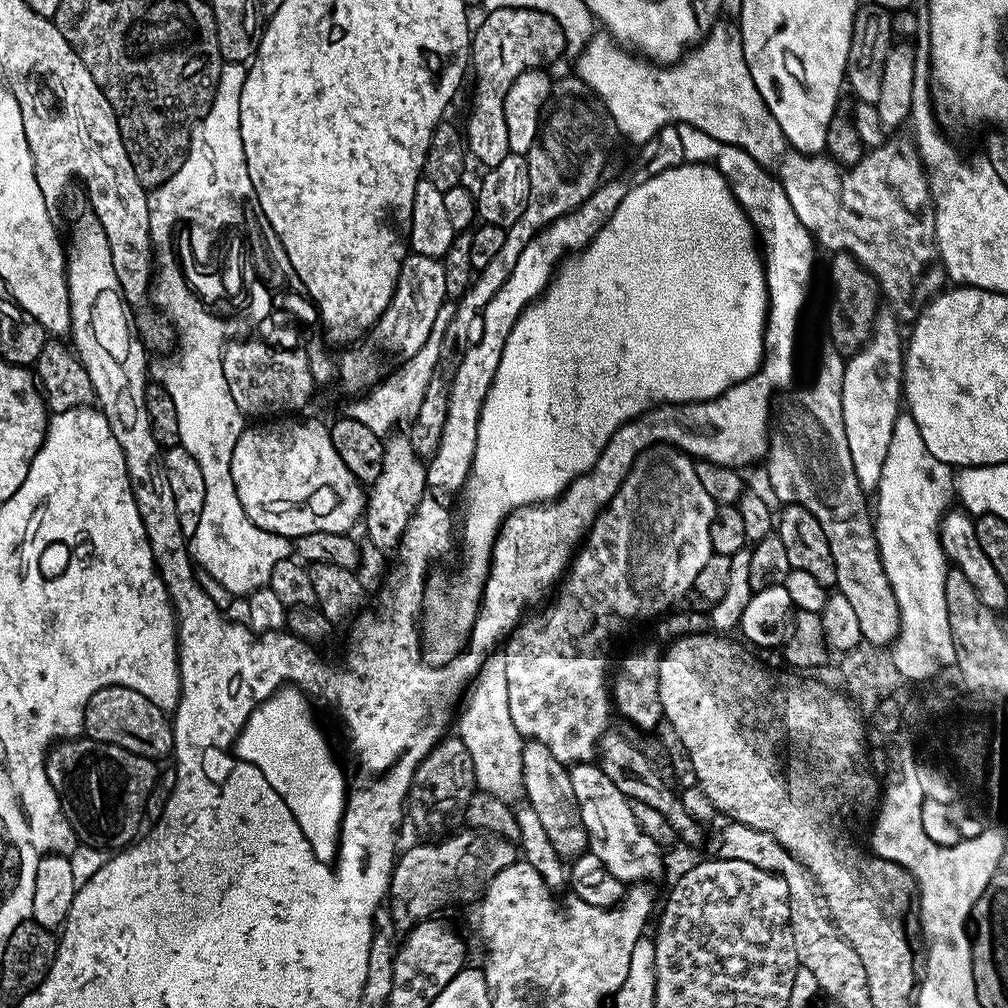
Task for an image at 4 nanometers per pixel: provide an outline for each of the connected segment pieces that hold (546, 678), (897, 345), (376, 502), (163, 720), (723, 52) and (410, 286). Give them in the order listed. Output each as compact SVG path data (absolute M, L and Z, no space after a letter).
M655 444L640 453L614 498L592 523L563 577L564 589L545 610L540 625L536 628L531 618L525 619L503 645L510 718L525 741L542 742L565 766L597 759L600 740L610 728L608 719L614 716L607 672L608 647L623 624L659 617L695 589L702 565L714 554L710 546L710 518L714 518L717 507L698 482L693 457L687 452L670 444Z
M888 306L877 309L872 336L845 363L842 382L843 425L849 443L854 472L865 494L875 493L881 480L893 437L894 422L902 410L904 378L904 334L900 332L897 313Z
M389 435L384 440L382 474L378 474L376 481L367 489L367 504L362 517L362 527L368 531L365 532L366 538L384 554L390 553L391 548L393 551L399 545L406 526L428 487L425 461L420 461L415 446L406 437L396 435Z
M110 686L98 690L90 698L84 711L84 732L87 739L97 740L103 744L113 744L122 750L142 754L157 762L163 761L164 755L173 751L172 720L146 694L122 686Z
M716 23L708 35L675 64L661 66L641 58L607 34L593 35L580 55L575 57L574 64L575 75L586 82L589 92L610 114L610 118L614 118L617 133L621 137L629 136L636 146L643 146L654 139L668 124L689 124L710 134L710 138L718 142L740 147L765 166L775 165L786 151L782 130L778 122L774 122L774 114L770 114L762 94L758 94L754 78L750 78L750 66L746 66L746 54L742 50L742 34L735 23Z
M408 255L400 264L398 282L390 298L390 306L386 306L379 322L363 337L362 342L349 347L345 351L349 352L341 360L339 358L339 382L341 380L350 391L354 392L353 394L375 388L385 379L384 363L388 360L388 352L392 356L398 356L401 361L414 357L414 354L425 345L426 338L433 329L434 318L447 300L443 259L434 256Z

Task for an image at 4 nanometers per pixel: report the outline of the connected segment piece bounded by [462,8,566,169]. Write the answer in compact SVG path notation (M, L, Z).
M503 8L487 13L472 34L470 68L476 72L476 89L472 92L472 109L468 121L462 124L466 152L485 169L498 166L502 158L510 154L510 137L506 134L506 90L522 74L531 68L544 68L561 55L565 55L562 26L550 14L533 8Z

